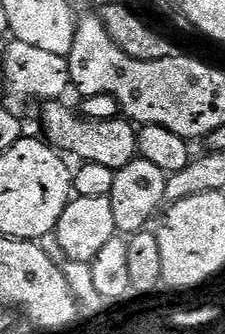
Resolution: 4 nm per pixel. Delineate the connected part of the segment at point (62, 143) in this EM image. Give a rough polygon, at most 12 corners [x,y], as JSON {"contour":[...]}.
{"contour":[[43,104],[43,138],[65,156],[121,171],[137,128]]}

